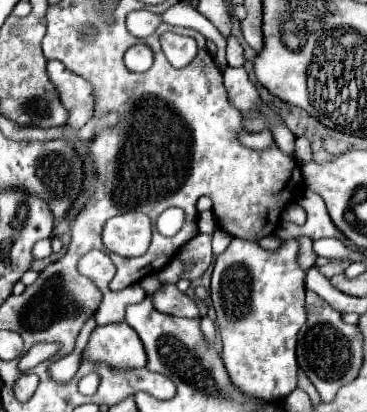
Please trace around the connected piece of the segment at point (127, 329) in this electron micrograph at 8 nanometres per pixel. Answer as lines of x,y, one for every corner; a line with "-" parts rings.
127,322
95,326
87,346
81,352
81,362
103,362
113,370
131,370
147,366
143,342

